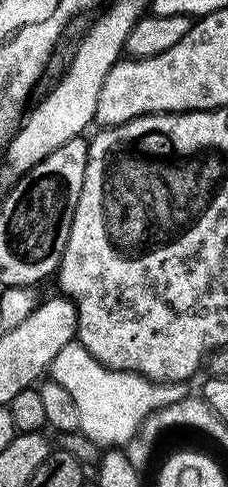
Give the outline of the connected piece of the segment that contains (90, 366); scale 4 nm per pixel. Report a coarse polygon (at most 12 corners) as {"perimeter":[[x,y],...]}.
{"perimeter":[[75,339],[50,377],[70,391],[79,432],[127,446],[146,415],[190,393],[107,369]]}

